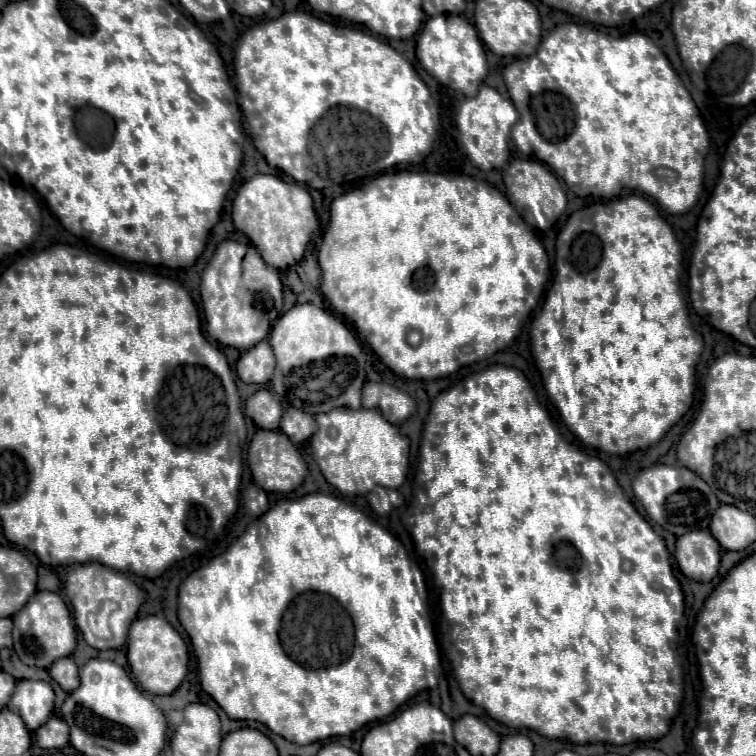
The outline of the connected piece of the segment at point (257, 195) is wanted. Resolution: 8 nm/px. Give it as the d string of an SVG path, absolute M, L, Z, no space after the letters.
M256 174L242 184L233 201L232 219L234 227L258 248L264 262L274 268L288 268L300 262L318 224L310 194L300 184L284 182L272 174Z

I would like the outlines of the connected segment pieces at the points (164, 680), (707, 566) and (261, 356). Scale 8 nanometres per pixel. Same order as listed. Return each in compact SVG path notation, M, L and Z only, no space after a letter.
M144 616L130 626L128 662L144 690L152 694L172 694L188 672L188 646L164 616Z
M692 530L676 540L676 562L680 570L698 582L710 582L718 574L720 544L704 530Z
M268 340L258 342L252 350L246 350L236 362L238 378L248 384L266 384L272 378L274 368L276 358L272 354L272 346L268 346Z

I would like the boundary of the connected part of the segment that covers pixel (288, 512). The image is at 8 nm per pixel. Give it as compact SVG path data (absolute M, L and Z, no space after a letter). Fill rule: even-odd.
M314 492L297 500L287 499L275 503L266 514L256 519L230 548L226 548L220 556L216 556L193 571L182 582L178 596L180 596L178 618L184 630L188 632L190 644L198 658L198 676L202 688L218 702L220 708L224 708L224 712L232 720L256 720L268 726L274 734L296 744L312 744L332 736L346 736L350 732L356 732L364 724L382 720L390 716L398 706L402 706L408 698L412 698L416 692L434 689L443 673L434 627L427 611L428 593L422 571L393 533L354 505L335 496ZM208 590L212 590L212 606L208 606ZM280 622L282 622L282 646L292 660L284 654L280 646L280 638L278 638Z

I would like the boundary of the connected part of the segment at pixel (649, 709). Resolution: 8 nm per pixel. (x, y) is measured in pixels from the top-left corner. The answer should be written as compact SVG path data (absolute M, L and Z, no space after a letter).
M502 364L476 372L436 396L422 432L420 456L422 462L414 488L416 501L411 503L404 520L416 542L418 554L426 560L434 584L440 588L440 610L444 616L440 624L442 648L454 668L464 696L506 726L532 728L546 738L574 744L628 744L634 740L656 740L664 736L682 699L682 668L676 648L678 645L687 646L686 640L691 638L685 630L678 630L684 616L684 596L673 575L664 538L658 536L636 512L610 468L600 458L590 458L572 446L560 434L550 414L540 406L526 376L518 368Z

